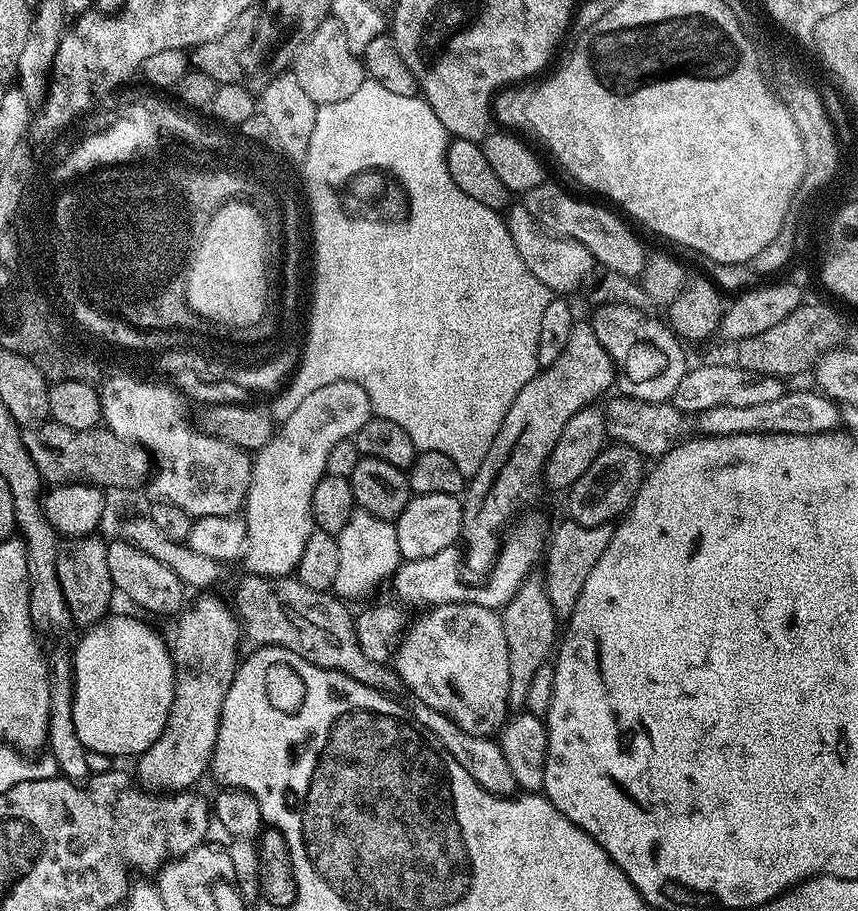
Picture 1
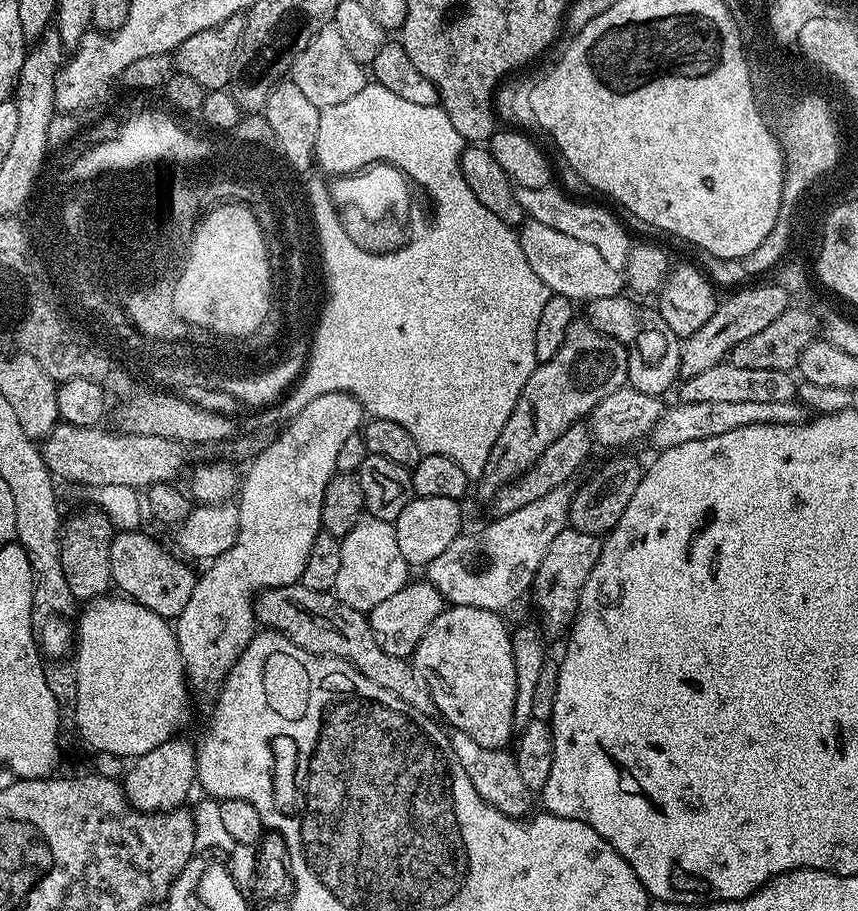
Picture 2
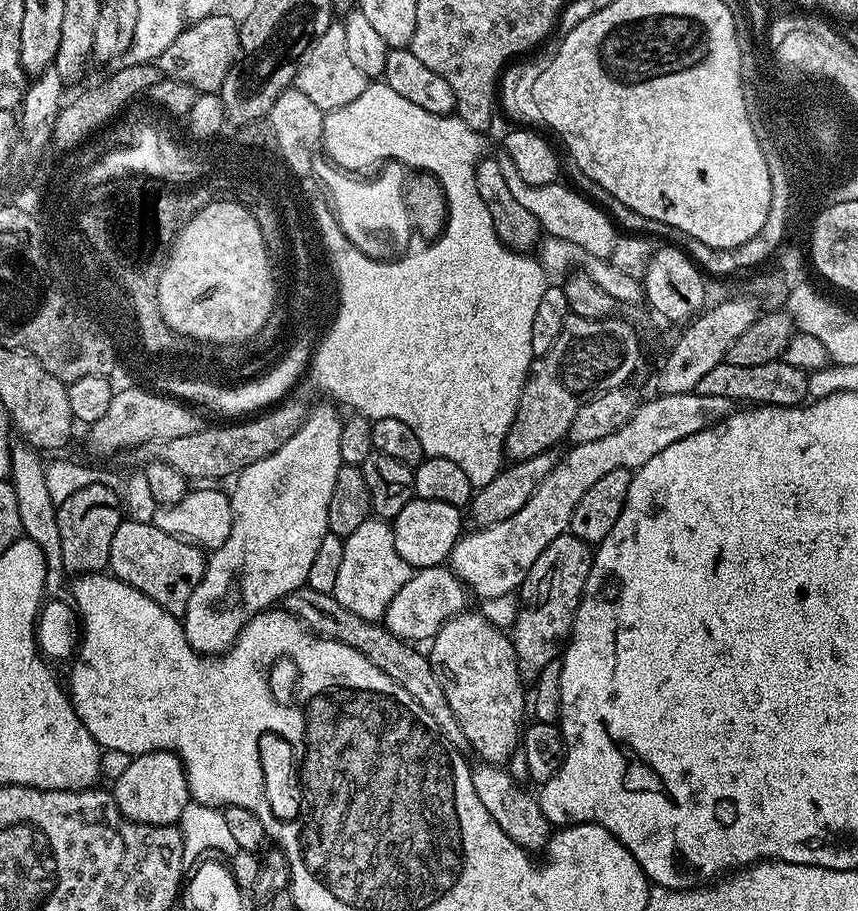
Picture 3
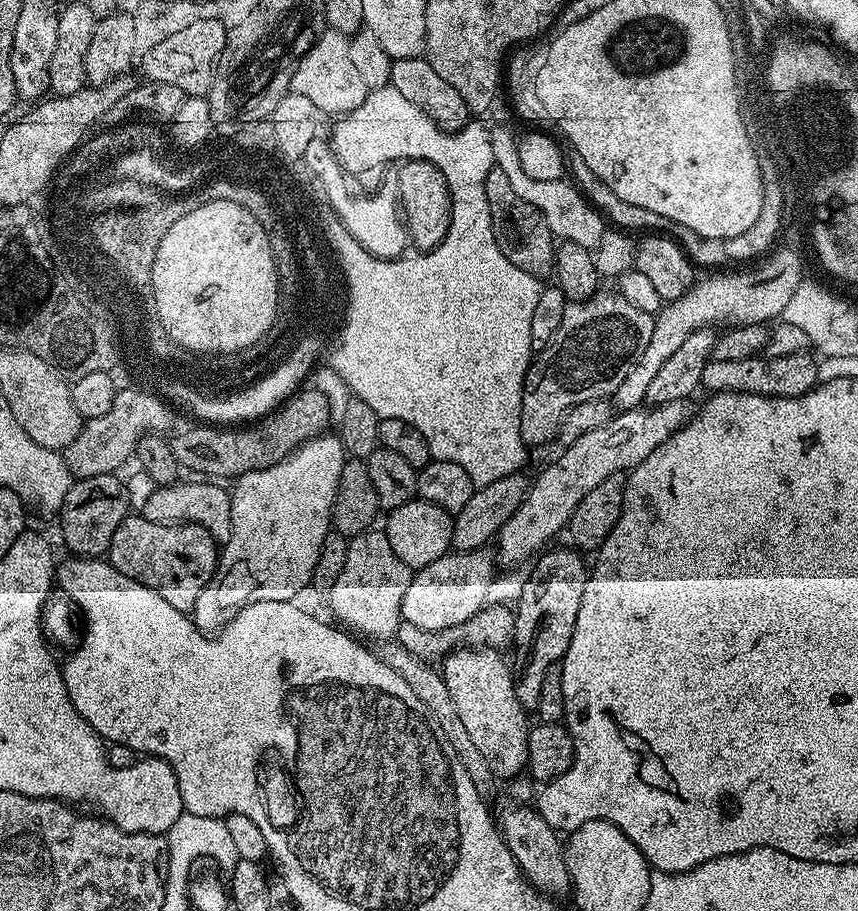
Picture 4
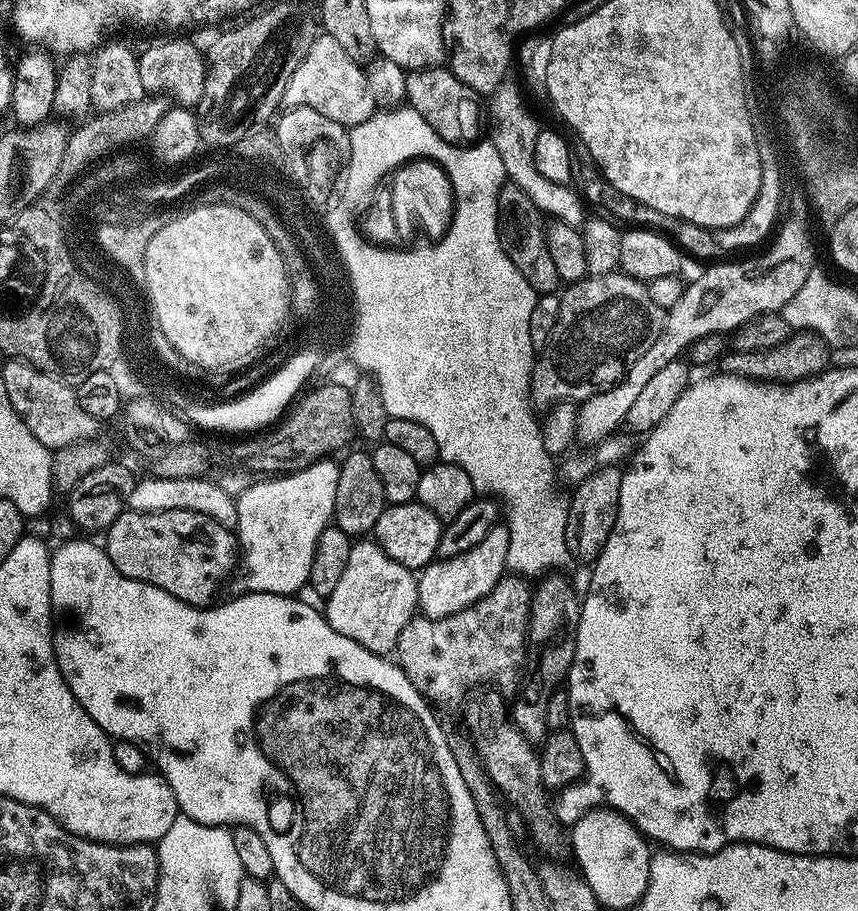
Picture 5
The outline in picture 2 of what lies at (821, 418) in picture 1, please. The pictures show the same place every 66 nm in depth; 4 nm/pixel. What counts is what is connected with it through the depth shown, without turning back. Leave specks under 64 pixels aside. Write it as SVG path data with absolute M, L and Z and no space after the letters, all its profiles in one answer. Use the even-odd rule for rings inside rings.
M799 399L786 402L690 402L673 403L673 408L661 411L656 425L652 427L650 441L656 450L682 446L682 442L698 442L702 438L714 438L738 426L758 426L759 424L802 424L809 419L810 412Z

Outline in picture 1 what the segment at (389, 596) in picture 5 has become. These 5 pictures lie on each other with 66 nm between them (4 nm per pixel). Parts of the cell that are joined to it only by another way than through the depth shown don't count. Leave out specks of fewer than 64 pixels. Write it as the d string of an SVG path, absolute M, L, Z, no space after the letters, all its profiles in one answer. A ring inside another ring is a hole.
M363 510L352 513L350 522L335 533L338 542L338 578L334 578L337 597L353 602L359 596L368 596L379 584L387 585L400 569L402 557L398 550L398 534L393 521L383 520Z

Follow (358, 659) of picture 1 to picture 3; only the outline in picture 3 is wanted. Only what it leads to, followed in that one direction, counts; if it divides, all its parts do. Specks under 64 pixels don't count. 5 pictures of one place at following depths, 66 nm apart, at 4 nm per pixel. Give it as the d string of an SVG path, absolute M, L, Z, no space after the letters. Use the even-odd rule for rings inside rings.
M302 587L296 592L291 592L289 596L284 597L282 601L283 611L289 612L291 616L296 617L301 624L310 632L315 632L318 636L323 636L326 640L337 640L346 646L350 646L354 650L358 650L370 658L370 662L374 662L374 666L378 666L378 670L382 670L391 680L398 682L398 686L402 686L402 690L406 690L408 699L414 701L418 706L422 706L422 710L426 710L426 714L430 714L430 718L434 718L436 723L435 729L441 732L444 738L452 743L455 748L464 750L468 748L468 739L466 734L462 734L462 726L458 726L458 718L454 718L454 712L450 710L450 704L446 702L446 696L442 694L442 688L438 682L438 678L434 674L432 664L428 660L427 655L423 651L419 652L419 647L413 646L407 640L399 640L393 632L389 632L387 628L379 623L367 620L366 618L358 618L358 614L354 614L350 610L346 610L346 606L342 606L336 601L336 597L327 592L316 592L313 588Z

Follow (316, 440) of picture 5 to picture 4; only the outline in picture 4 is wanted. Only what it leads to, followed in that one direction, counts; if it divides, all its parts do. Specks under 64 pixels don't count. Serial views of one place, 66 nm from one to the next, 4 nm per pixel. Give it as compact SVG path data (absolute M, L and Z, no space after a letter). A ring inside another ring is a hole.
M308 386L289 396L275 412L267 418L261 419L255 427L196 426L200 428L192 428L189 432L180 432L176 437L171 437L172 454L181 469L189 468L192 474L197 477L220 478L216 476L232 476L231 478L239 478L245 476L248 472L269 468L278 462L282 462L290 453L303 446L307 440L312 440L315 436L321 435L327 429L324 427L327 426L328 419L332 416L332 408L328 403L330 403L329 397L319 387Z

